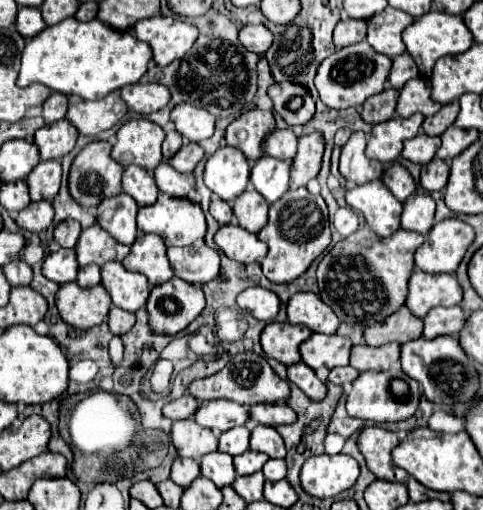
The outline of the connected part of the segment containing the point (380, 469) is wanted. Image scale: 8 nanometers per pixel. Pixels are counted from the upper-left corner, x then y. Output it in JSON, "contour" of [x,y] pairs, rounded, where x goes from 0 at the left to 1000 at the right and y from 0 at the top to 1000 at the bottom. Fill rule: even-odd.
{"contour":[[[754,835],[745,843],[741,878],[749,894],[758,898],[762,922],[778,937],[807,941],[807,945],[836,945],[845,937],[845,925],[824,918],[807,898],[807,886],[820,871],[824,871],[820,851],[787,835]]]}

